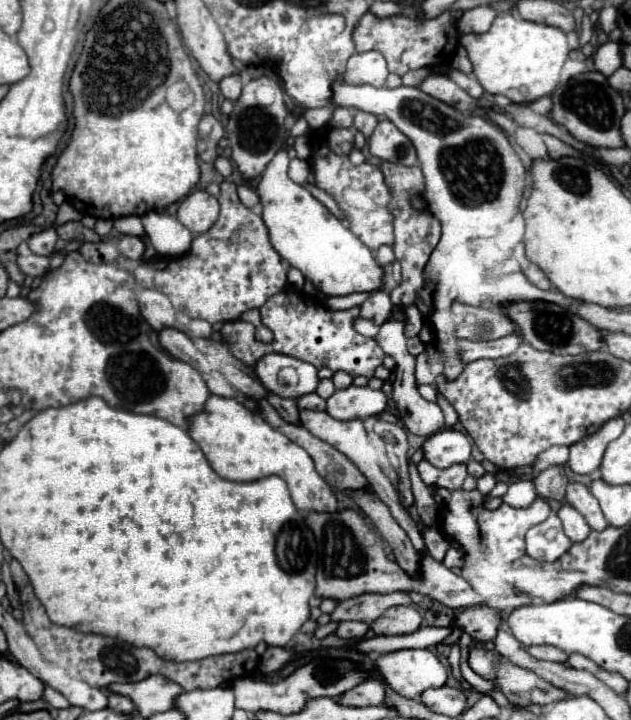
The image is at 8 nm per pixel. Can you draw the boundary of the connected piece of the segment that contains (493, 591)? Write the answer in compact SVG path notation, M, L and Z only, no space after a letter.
M538 498L538 500L534 500L532 506L522 508L522 510L502 504L494 512L488 512L484 508L475 508L472 511L476 516L474 530L470 532L472 540L468 546L456 546L462 551L464 559L461 576L483 596L502 596L510 590L518 590L512 584L500 580L500 568L526 554L524 552L524 534L528 528L544 522L550 516L548 502Z

